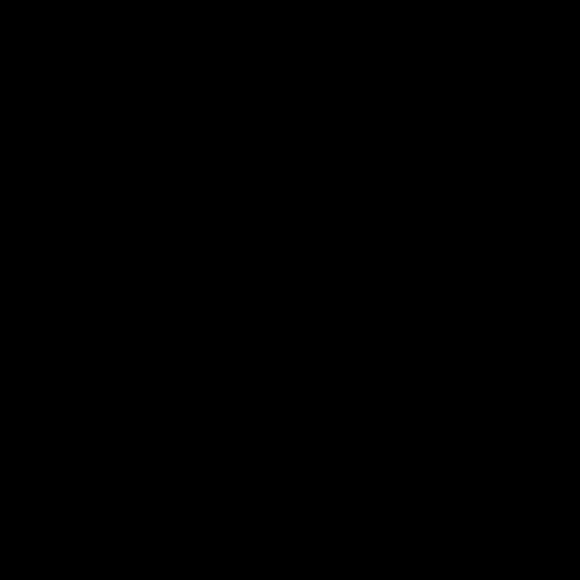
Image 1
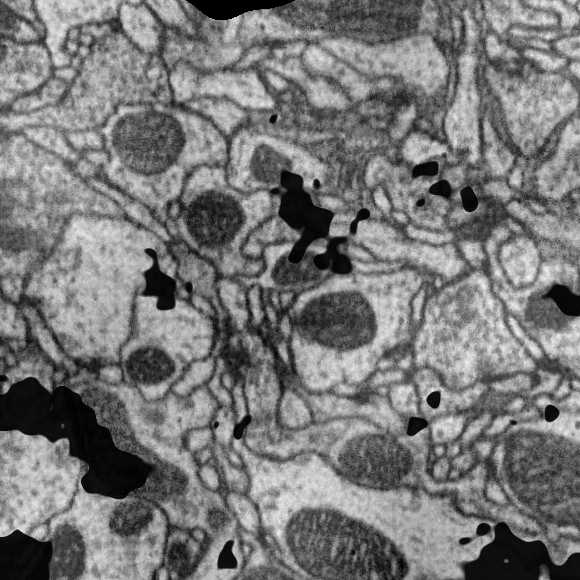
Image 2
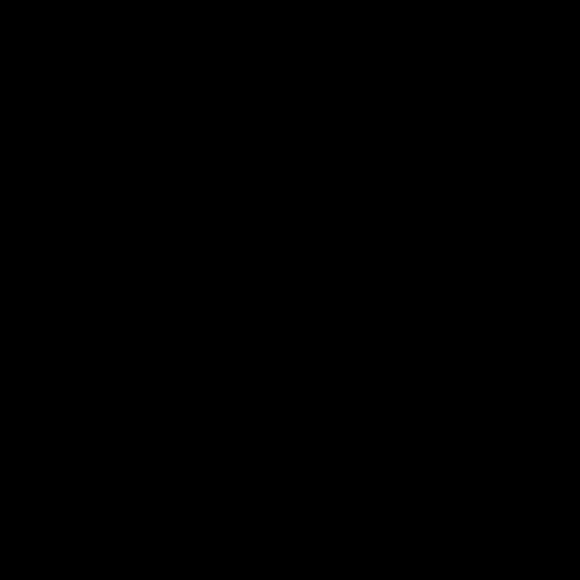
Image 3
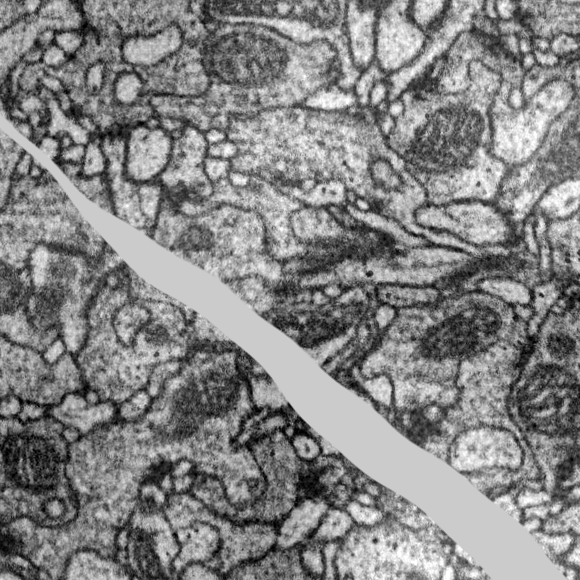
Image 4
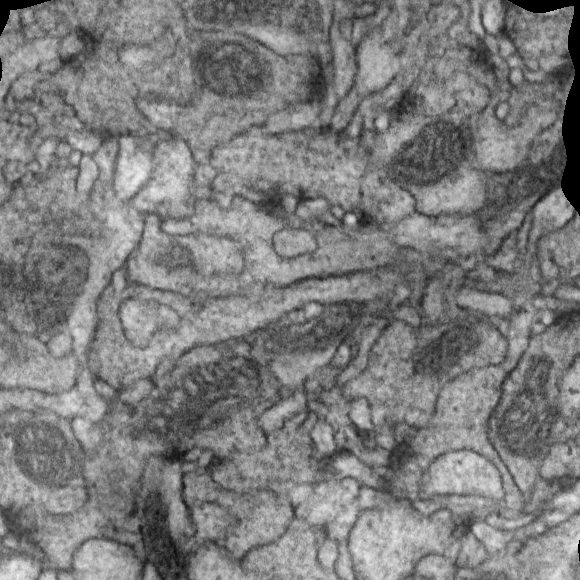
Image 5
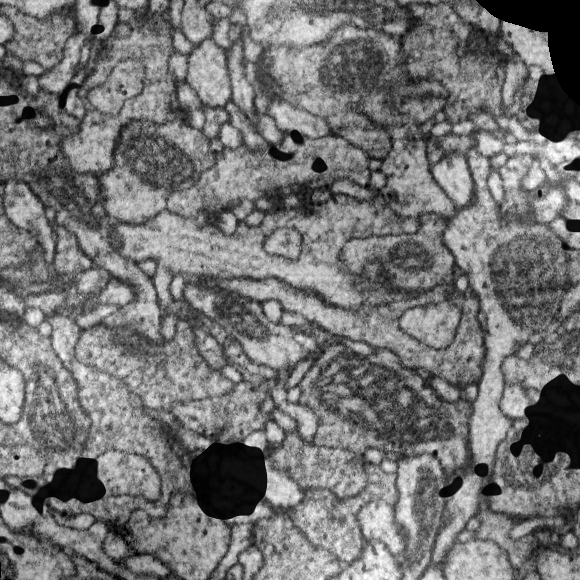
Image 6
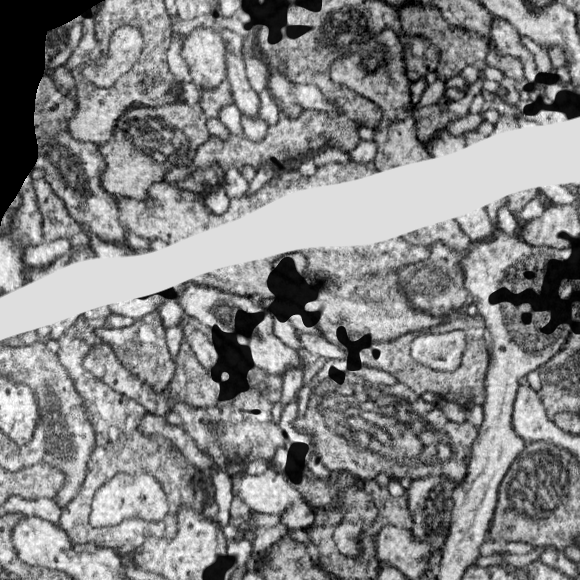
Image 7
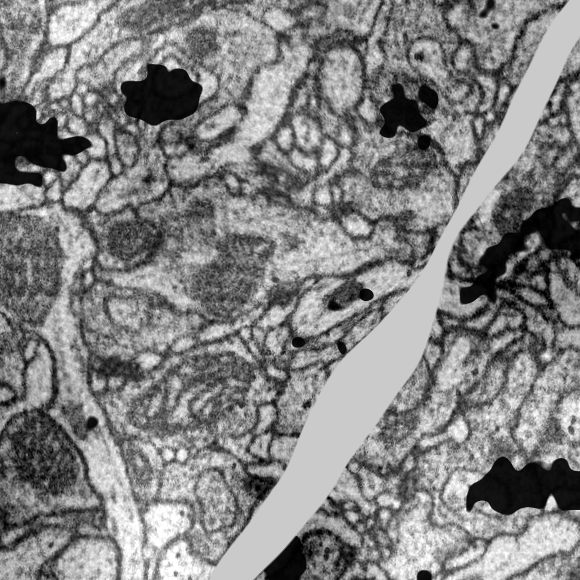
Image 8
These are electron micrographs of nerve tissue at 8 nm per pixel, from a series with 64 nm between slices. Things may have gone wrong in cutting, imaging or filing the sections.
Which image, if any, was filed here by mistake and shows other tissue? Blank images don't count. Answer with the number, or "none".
2

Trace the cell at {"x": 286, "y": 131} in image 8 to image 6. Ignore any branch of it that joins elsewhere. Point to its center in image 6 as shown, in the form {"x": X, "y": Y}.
{"x": 266, "y": 127}

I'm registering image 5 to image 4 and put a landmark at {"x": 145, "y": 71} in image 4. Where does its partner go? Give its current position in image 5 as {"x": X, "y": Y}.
{"x": 139, "y": 77}

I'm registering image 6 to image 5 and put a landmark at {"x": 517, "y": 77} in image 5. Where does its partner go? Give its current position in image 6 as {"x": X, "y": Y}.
{"x": 62, "y": 77}

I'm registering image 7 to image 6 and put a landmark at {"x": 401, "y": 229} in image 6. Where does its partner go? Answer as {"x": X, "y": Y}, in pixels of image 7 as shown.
{"x": 410, "y": 257}

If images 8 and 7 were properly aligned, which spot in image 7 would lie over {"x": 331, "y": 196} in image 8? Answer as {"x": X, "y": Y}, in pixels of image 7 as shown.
{"x": 237, "y": 173}

